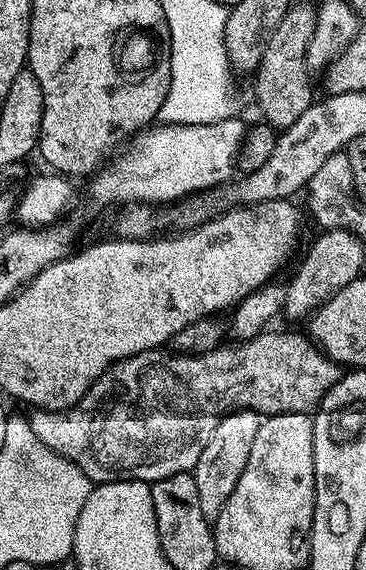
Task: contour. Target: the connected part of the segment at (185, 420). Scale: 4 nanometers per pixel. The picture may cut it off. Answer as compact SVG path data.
M266 332L233 344L237 346L222 344L219 349L206 354L173 352L161 355L160 349L139 352L124 358L122 362L112 363L71 409L34 409L27 418L31 432L35 432L41 443L51 448L51 452L63 456L68 462L75 462L94 484L152 484L167 476L190 473L196 468L199 456L203 456L203 448L207 448L211 424L234 410L256 410L262 416L316 411L323 396L335 385L343 370L310 341L302 338Z

